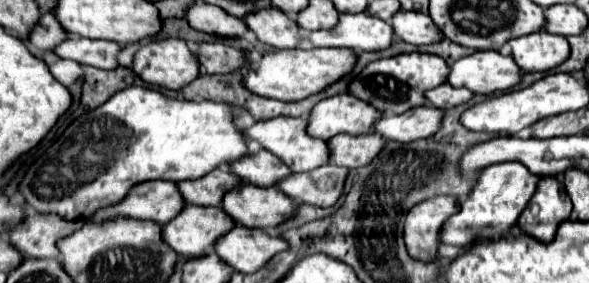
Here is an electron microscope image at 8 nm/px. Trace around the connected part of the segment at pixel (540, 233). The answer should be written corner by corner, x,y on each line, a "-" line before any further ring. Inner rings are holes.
542,177
534,197
518,219
518,227
522,233
550,243
556,237
558,225
570,219
572,203
566,197
566,189
560,189
556,177

